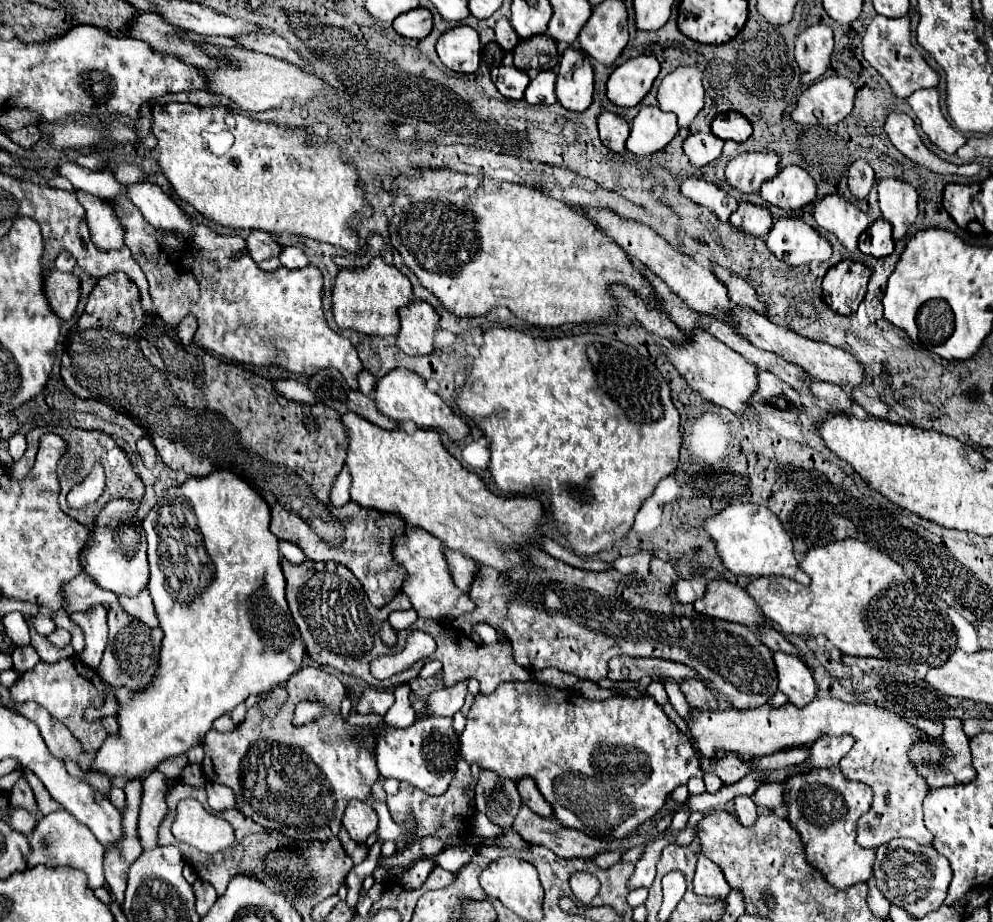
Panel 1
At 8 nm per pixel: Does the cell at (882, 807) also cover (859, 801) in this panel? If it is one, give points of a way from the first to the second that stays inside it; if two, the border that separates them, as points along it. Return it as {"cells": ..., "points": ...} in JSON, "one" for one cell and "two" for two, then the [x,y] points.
{"cells":"two","points":[[840,766],[847,779],[866,783],[872,789],[874,795],[873,804],[869,812],[865,813],[858,820],[856,844],[864,848],[876,850]]}

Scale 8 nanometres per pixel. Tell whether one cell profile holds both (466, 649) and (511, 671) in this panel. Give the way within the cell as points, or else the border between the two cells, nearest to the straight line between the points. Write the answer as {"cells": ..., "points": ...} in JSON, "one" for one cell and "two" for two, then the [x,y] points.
{"cells":"one","points":[[503,668]]}

